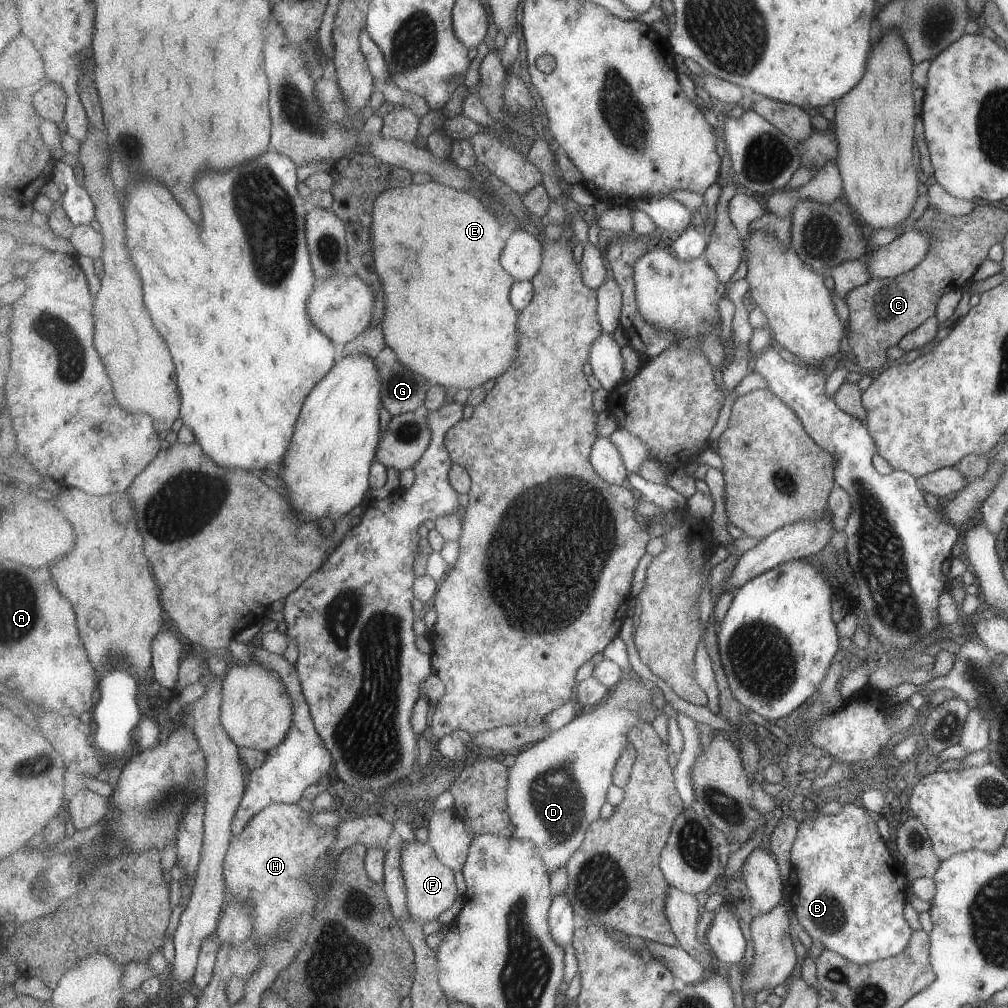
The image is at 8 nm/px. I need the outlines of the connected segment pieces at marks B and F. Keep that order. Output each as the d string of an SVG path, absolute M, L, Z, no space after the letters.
M845 802L839 813L817 812L800 822L788 856L790 869L784 886L788 891L787 898L792 902L790 907L796 915L798 928L845 960L865 964L903 951L912 932L901 910L905 904L905 878L901 874L900 862L889 856L875 820L856 802Z
M407 841L402 852L402 869L408 886L408 905L413 917L427 922L439 918L445 910L449 910L457 898L457 882L455 871L449 865L443 864L436 849L428 842Z

